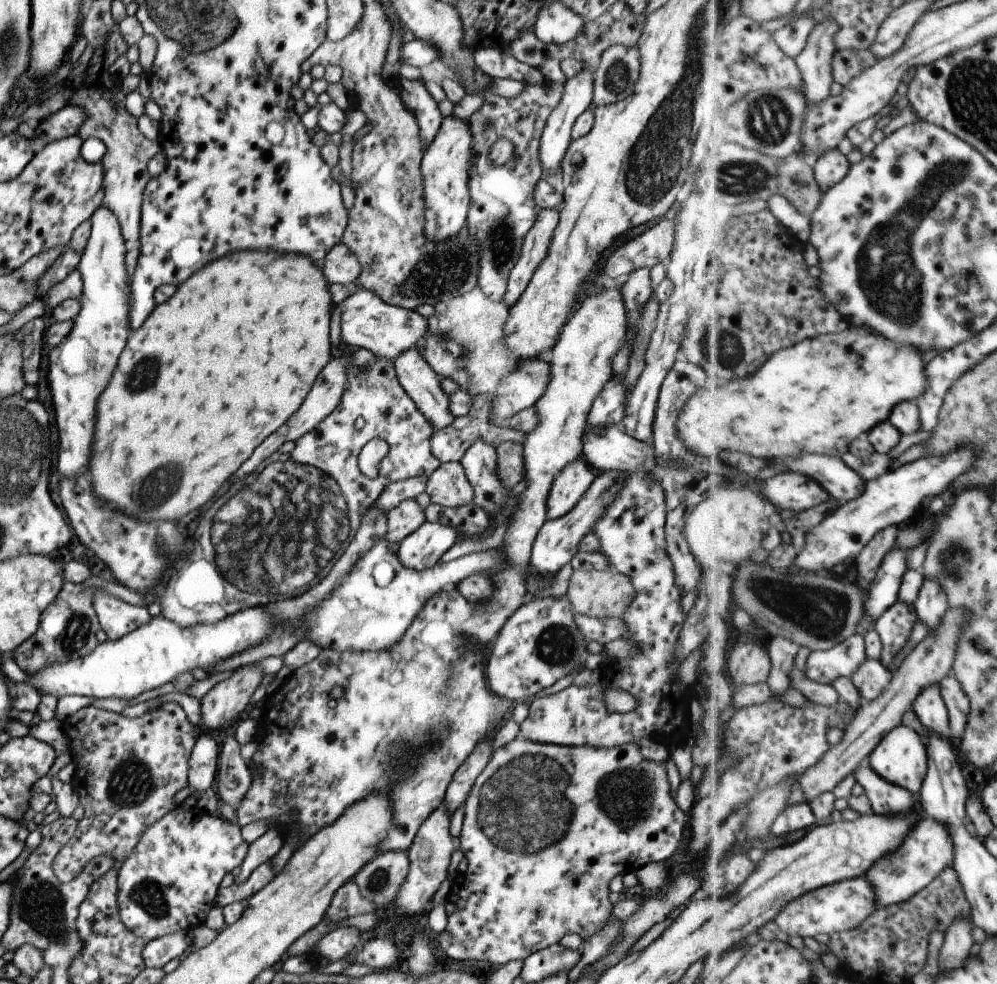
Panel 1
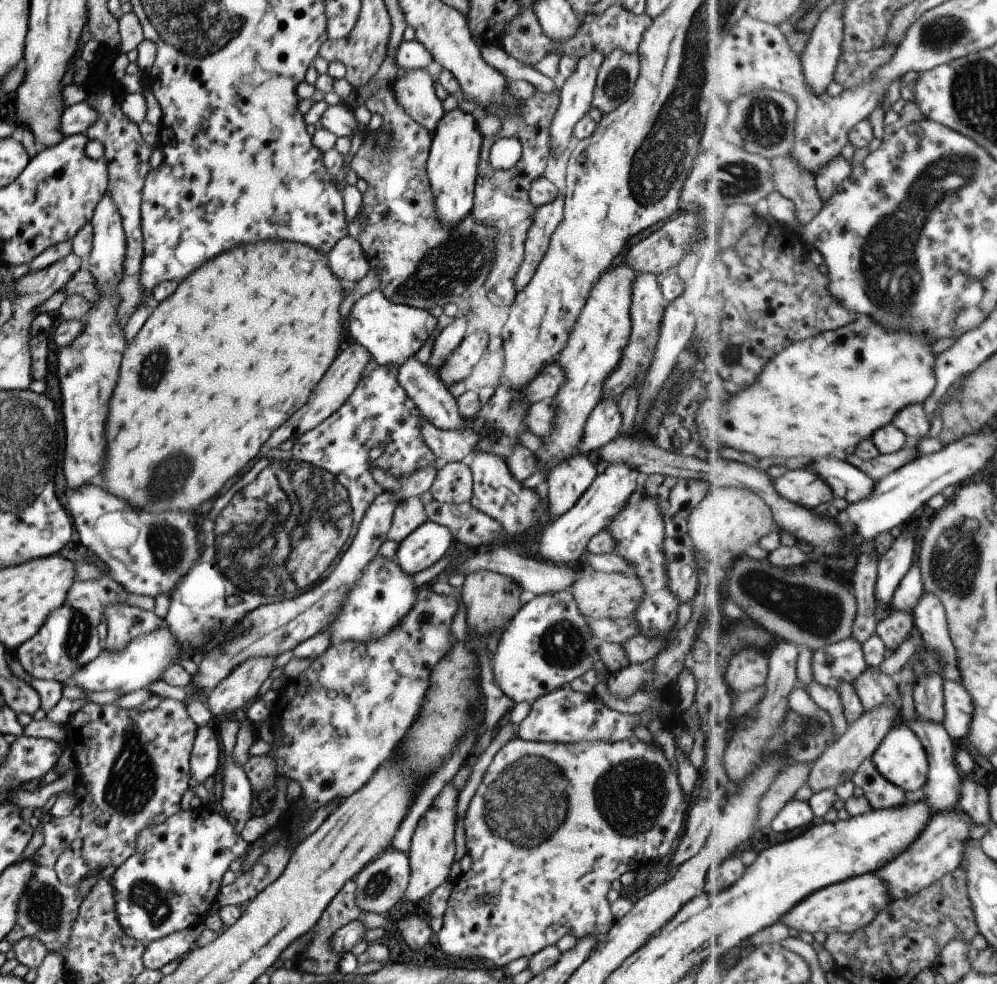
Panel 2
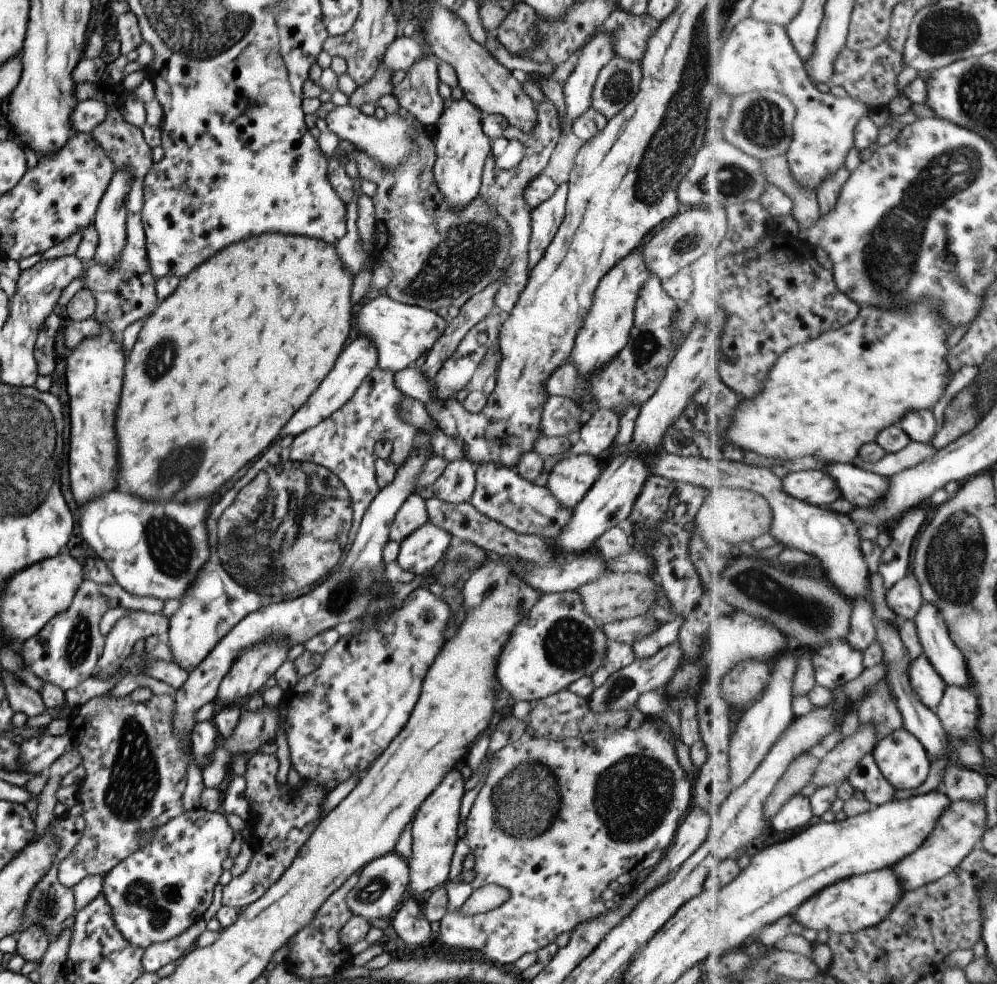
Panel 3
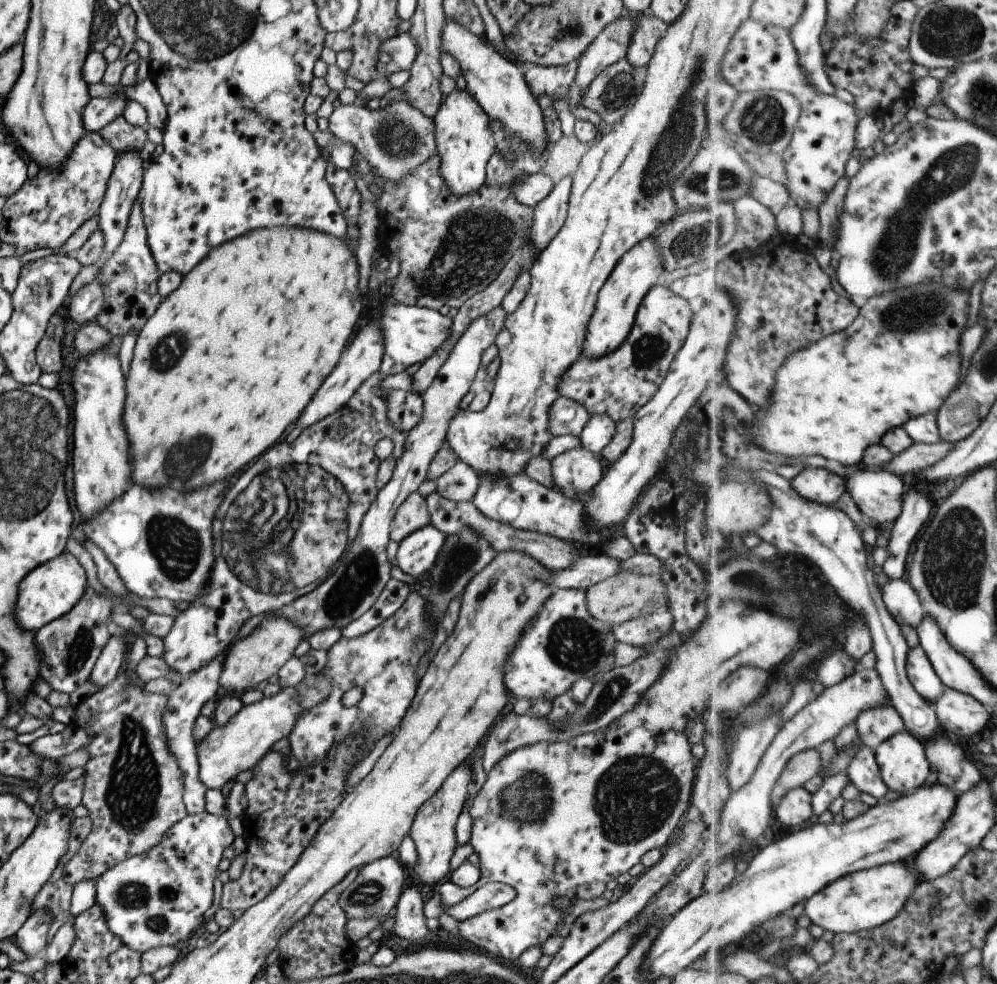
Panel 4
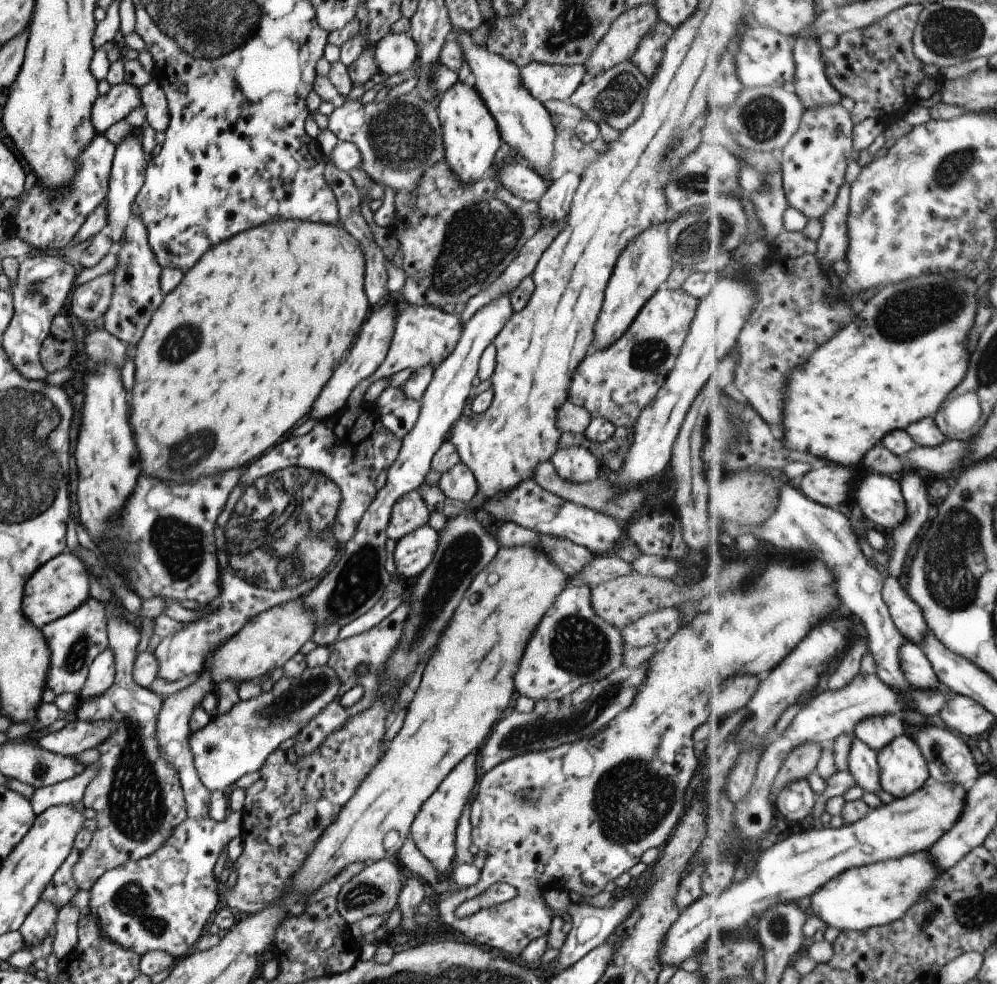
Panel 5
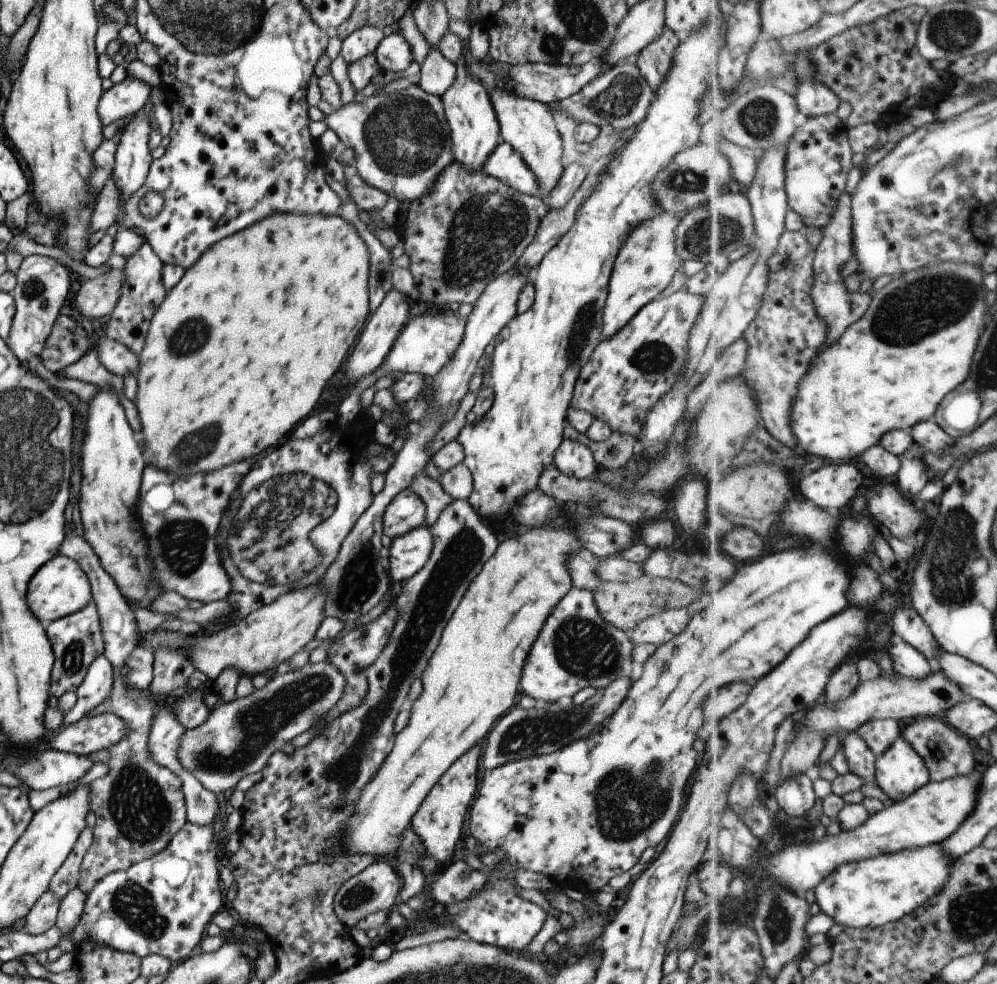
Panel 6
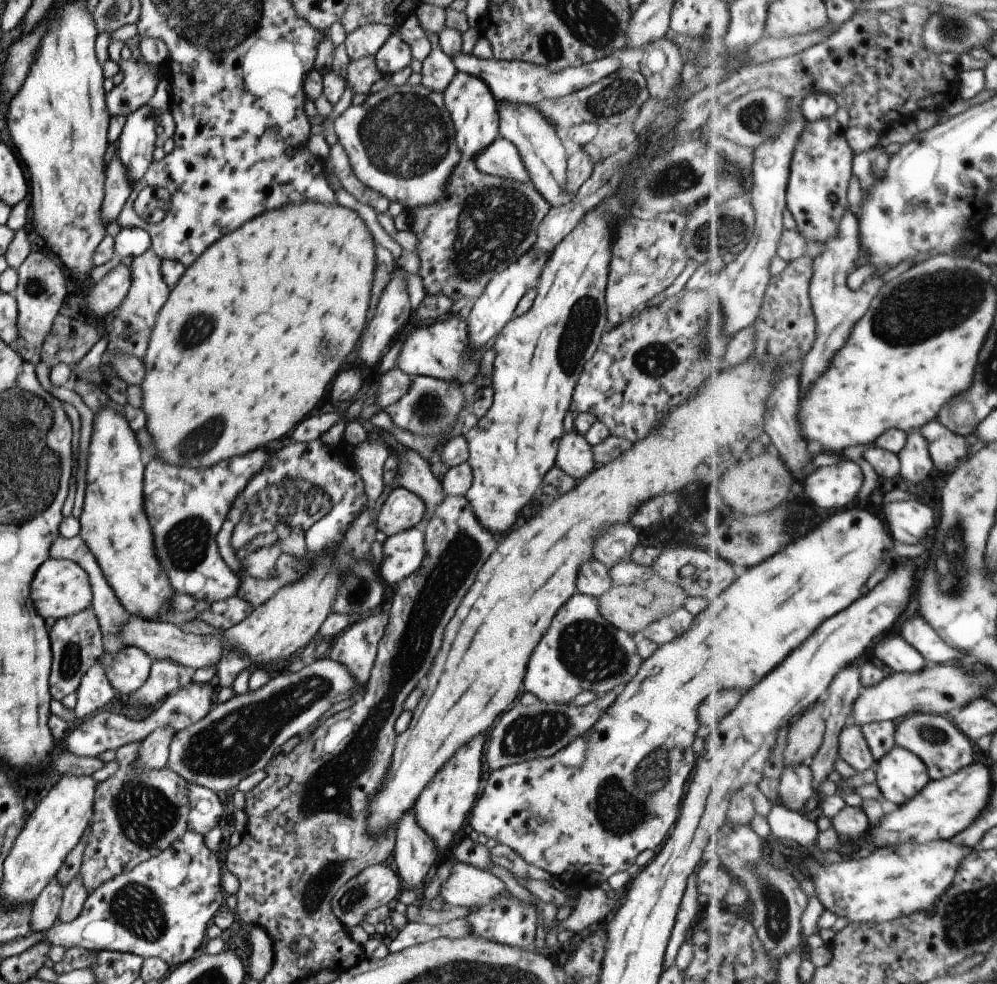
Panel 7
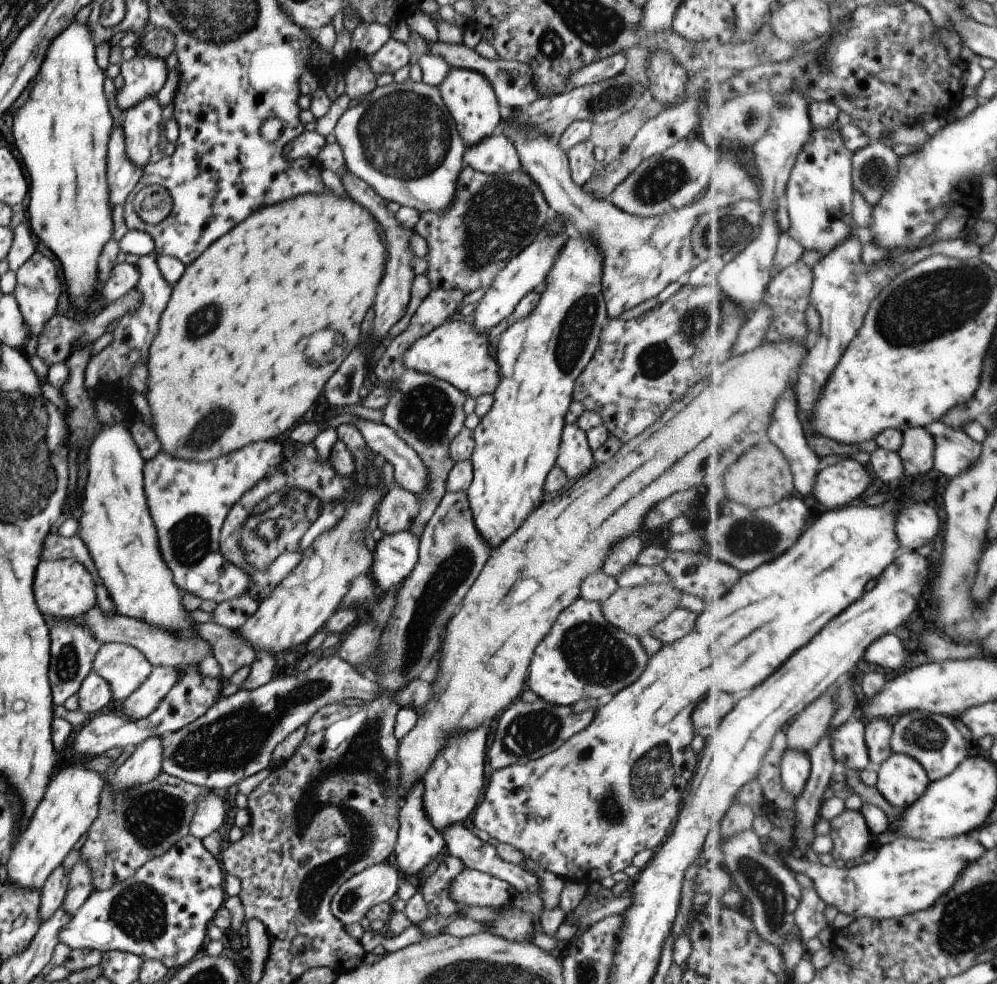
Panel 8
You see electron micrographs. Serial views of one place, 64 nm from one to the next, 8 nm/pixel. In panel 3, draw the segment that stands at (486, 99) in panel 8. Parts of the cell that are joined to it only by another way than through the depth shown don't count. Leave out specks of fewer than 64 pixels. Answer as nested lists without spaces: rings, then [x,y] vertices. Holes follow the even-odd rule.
[[[463,98],[453,102],[446,101],[441,116],[429,130],[435,154],[431,174],[437,190],[441,192],[441,200],[449,206],[449,210],[465,208],[479,192],[483,164],[493,143],[481,131],[483,117],[484,115],[473,104],[469,104]]]

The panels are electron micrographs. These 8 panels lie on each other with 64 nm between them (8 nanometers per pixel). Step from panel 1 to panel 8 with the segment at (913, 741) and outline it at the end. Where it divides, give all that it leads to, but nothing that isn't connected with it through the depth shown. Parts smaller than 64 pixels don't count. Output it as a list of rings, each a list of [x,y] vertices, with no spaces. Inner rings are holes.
[[[893,753],[878,770],[878,791],[901,811],[907,810],[927,792],[930,778],[917,759]]]

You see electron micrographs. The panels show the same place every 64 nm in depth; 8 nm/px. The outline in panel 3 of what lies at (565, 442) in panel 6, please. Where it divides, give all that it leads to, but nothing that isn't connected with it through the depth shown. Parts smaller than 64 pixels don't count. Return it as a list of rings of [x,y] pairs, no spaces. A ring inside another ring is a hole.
[[[569,454],[553,464],[545,486],[559,506],[573,508],[599,474],[597,458],[589,454]]]

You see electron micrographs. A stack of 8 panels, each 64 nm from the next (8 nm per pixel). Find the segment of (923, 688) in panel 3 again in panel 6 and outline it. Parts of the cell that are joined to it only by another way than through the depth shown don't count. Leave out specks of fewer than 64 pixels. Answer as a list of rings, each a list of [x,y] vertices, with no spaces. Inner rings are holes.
[[[899,635],[888,646],[892,663],[897,674],[912,679],[924,679],[932,674],[935,667],[916,646],[909,644]]]

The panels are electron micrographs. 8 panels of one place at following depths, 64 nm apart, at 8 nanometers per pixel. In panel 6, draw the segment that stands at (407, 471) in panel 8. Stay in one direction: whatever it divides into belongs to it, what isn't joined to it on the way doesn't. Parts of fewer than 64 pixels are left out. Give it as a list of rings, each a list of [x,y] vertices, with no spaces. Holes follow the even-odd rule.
[[[419,471],[409,483],[409,490],[412,490],[424,504],[423,526],[429,527],[436,521],[437,515],[451,501],[452,498],[445,494],[439,481],[430,478],[425,471]]]

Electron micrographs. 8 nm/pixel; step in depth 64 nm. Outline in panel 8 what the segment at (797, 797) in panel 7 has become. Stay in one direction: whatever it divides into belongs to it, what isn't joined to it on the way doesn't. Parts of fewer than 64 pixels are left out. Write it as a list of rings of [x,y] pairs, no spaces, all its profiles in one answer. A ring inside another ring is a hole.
[[[789,748],[785,751],[782,758],[782,782],[796,798],[802,795],[811,773],[810,753]]]

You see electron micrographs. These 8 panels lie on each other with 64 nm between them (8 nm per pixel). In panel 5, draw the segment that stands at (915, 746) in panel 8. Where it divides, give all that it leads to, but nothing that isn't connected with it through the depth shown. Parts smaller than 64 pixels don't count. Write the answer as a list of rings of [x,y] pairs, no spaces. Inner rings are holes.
[[[922,726],[917,730],[910,730],[912,736],[921,746],[921,752],[928,760],[929,771],[931,778],[934,781],[949,784],[961,784],[965,790],[969,790],[979,780],[981,774],[979,774],[979,768],[977,768],[977,762],[975,762],[975,756],[969,748],[969,744],[955,733],[947,728],[941,728],[941,726]]]

